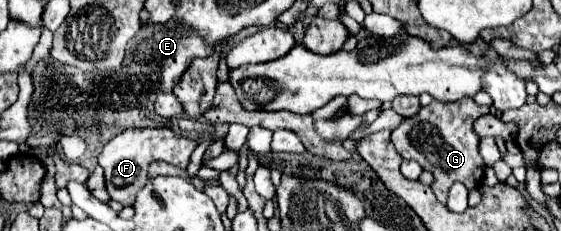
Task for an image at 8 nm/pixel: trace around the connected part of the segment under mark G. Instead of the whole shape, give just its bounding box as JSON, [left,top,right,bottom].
[392,97,490,191]

